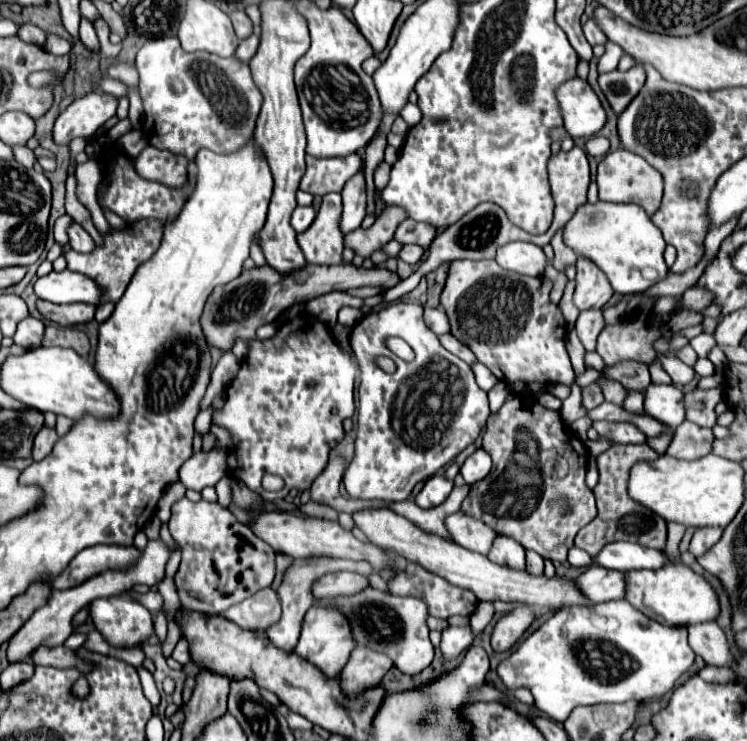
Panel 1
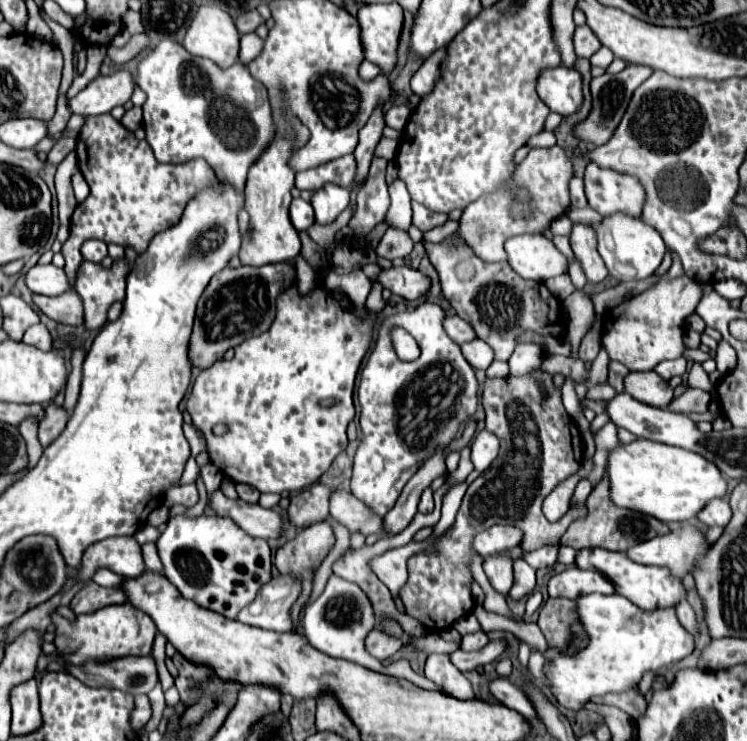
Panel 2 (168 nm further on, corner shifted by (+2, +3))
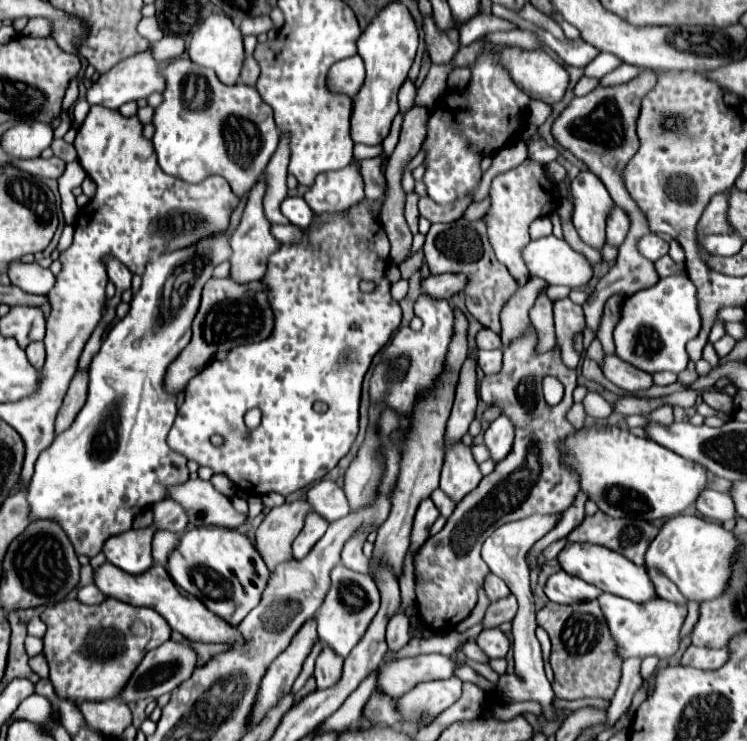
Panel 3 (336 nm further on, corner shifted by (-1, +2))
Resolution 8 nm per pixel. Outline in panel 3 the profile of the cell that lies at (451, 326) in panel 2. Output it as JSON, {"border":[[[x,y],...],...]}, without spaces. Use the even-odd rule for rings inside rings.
{"border":[[[482,328],[476,336],[476,346],[480,350],[496,350],[496,348],[502,348],[502,338],[496,332]]]}

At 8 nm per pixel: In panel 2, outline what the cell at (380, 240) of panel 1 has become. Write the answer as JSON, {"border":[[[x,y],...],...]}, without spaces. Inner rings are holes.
{"border":[[[395,179],[389,185],[389,195],[391,195],[391,205],[387,209],[383,223],[387,223],[389,229],[407,231],[411,227],[411,199],[405,183]]]}

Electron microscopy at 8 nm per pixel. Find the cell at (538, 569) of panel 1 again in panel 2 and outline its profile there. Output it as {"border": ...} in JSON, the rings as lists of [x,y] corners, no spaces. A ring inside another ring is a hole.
{"border":[[[517,559],[513,569],[515,569],[515,583],[513,583],[509,595],[513,599],[527,597],[535,589],[535,573],[537,571],[525,559]]]}

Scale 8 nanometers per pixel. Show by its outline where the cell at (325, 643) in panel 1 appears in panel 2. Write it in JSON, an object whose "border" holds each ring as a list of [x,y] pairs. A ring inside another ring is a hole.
{"border":[[[331,575],[327,585],[325,585],[325,591],[309,607],[305,607],[303,635],[309,639],[309,643],[317,651],[321,651],[329,657],[349,657],[349,661],[359,663],[363,667],[369,667],[371,671],[379,671],[379,673],[385,675],[407,679],[414,685],[426,690],[443,692],[441,687],[425,678],[424,675],[414,672],[406,659],[399,659],[387,666],[383,665],[381,661],[373,659],[365,651],[365,647],[363,647],[365,635],[375,627],[375,623],[377,623],[375,613],[373,613],[369,599],[365,597],[365,593],[355,583],[349,583],[345,579],[337,579],[337,575]]]}

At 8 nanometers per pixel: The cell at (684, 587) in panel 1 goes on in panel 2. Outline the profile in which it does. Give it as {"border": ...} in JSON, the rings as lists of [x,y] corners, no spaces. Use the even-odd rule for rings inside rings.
{"border":[[[585,549],[577,553],[577,567],[581,569],[597,569],[605,573],[605,577],[613,579],[615,591],[623,597],[627,597],[631,603],[641,607],[643,611],[655,611],[655,609],[667,609],[677,607],[685,599],[685,585],[681,579],[677,579],[667,567],[655,567],[655,565],[637,565],[635,561],[627,559],[623,553],[613,553],[605,549]]]}

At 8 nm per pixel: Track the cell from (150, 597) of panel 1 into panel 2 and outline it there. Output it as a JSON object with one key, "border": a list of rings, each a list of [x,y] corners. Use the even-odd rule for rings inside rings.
{"border":[[[89,581],[71,601],[71,609],[75,611],[75,615],[81,613],[93,613],[105,605],[115,605],[115,603],[127,603],[127,595],[123,589],[109,589],[109,587],[101,587],[93,581]]]}

